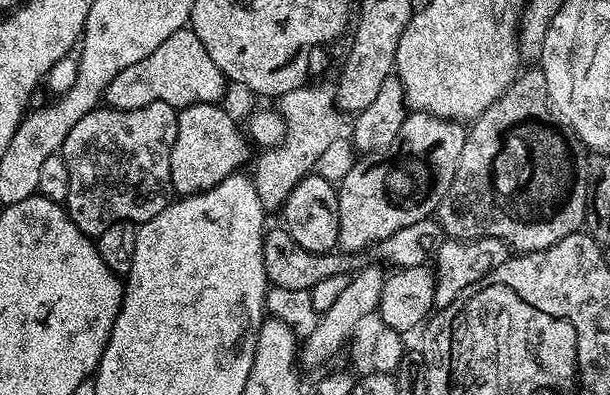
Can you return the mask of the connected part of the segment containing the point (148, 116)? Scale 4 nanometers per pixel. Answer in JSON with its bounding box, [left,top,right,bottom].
[61,101,178,239]

